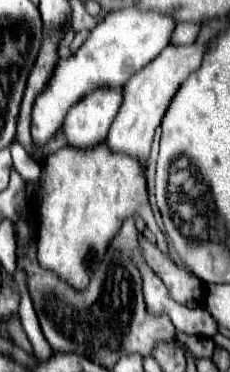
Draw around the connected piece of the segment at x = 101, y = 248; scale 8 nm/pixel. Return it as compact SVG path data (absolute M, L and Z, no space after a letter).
M107 143L89 149L63 147L47 157L43 173L43 205L39 211L37 259L75 289L85 289L91 271L101 263L121 223L141 211L141 218L154 233L157 245L169 257L167 239L159 229L148 201L145 167L131 155L115 153Z

